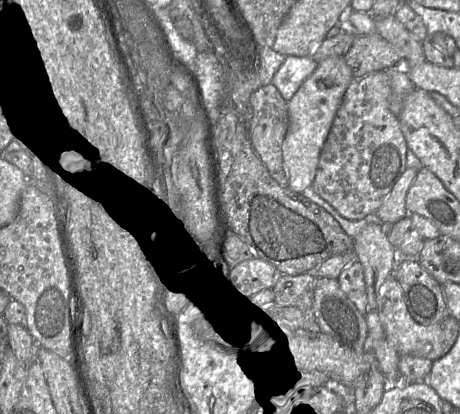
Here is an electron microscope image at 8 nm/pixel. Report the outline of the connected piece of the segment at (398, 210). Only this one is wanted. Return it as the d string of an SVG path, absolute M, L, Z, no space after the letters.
M405 169L382 205L374 213L379 222L391 226L402 218L407 217L406 195L413 184L417 173L418 172L414 169Z

